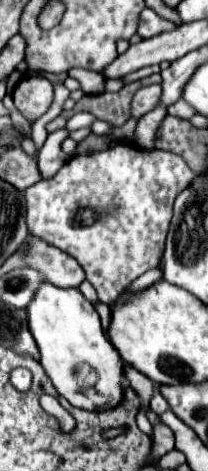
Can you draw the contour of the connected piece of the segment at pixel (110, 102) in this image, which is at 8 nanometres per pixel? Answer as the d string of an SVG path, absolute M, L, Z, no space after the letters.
M153 74L149 78L143 78L143 80L137 80L137 82L131 82L131 84L125 84L119 92L115 94L99 94L99 96L83 96L73 110L67 110L67 112L61 112L57 116L57 120L53 120L47 130L53 132L57 128L63 128L65 122L77 114L77 112L91 112L93 116L101 118L105 116L107 124L111 126L123 126L129 118L131 118L131 100L133 100L133 94L143 88L143 86L149 86L149 84L159 84L161 82L161 76Z

